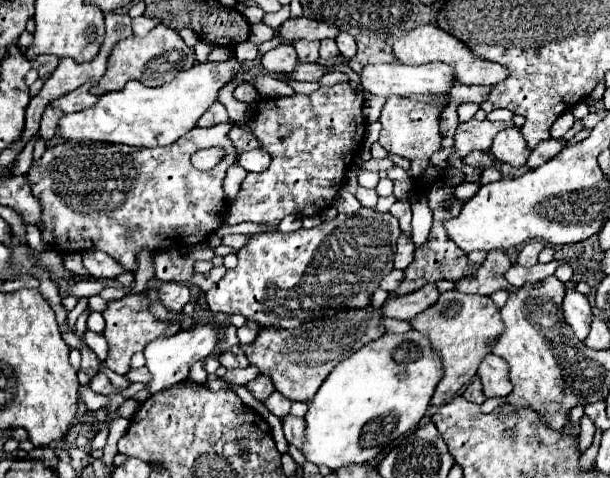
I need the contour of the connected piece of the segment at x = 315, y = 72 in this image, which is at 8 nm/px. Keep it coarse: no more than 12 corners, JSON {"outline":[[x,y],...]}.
{"outline":[[299,64],[289,76],[299,82],[319,82],[329,68]]}

